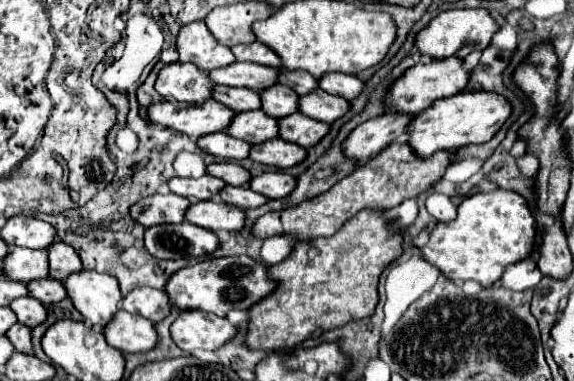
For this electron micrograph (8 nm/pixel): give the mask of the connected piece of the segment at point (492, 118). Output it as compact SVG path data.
M462 91L454 97L440 99L412 119L408 143L420 157L430 157L440 149L458 149L470 143L488 143L512 113L512 105L504 95L494 91Z

